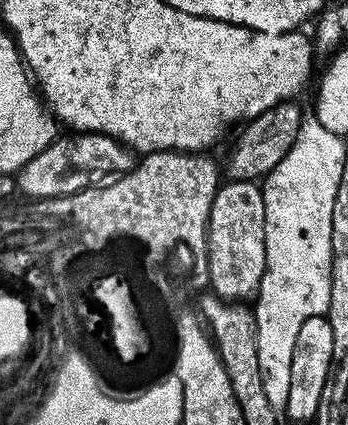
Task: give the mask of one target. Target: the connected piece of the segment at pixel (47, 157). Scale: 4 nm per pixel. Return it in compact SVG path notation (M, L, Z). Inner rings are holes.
M69 133L66 139L61 138L54 138L49 147L43 149L43 153L27 161L27 165L21 168L19 191L23 194L30 195L33 199L61 201L67 195L78 194L100 184L102 180L114 173L124 173L135 166L135 159L132 159L134 156L110 135Z

